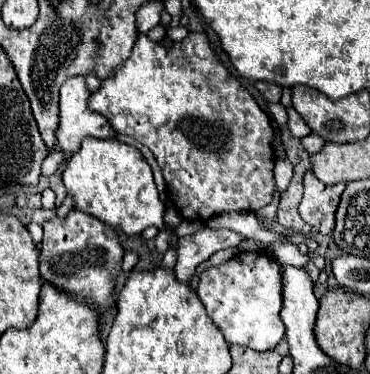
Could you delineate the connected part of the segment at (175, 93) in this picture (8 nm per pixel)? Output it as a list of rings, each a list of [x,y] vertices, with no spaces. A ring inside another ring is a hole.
[[[189,32],[185,40],[173,42],[173,44],[169,44],[169,46],[157,44],[157,42],[153,42],[153,40],[149,40],[147,36],[141,34],[141,36],[137,38],[135,46],[133,46],[131,58],[115,72],[115,76],[111,76],[111,78],[107,78],[107,80],[101,82],[101,88],[99,88],[97,92],[93,92],[91,98],[89,98],[89,106],[91,106],[95,112],[103,114],[103,116],[111,122],[111,126],[113,126],[117,132],[135,138],[137,142],[141,142],[143,146],[147,146],[147,148],[153,152],[155,160],[157,160],[157,164],[159,164],[159,168],[161,168],[161,172],[163,172],[163,176],[165,176],[171,202],[175,204],[175,208],[179,210],[179,214],[183,214],[183,218],[187,218],[187,220],[207,222],[209,218],[219,216],[219,214],[227,214],[227,212],[255,212],[255,210],[261,210],[263,206],[271,204],[271,202],[277,198],[277,184],[275,184],[275,176],[273,176],[273,168],[275,168],[275,160],[277,160],[277,158],[275,158],[275,148],[273,148],[275,130],[271,128],[271,120],[269,120],[269,116],[257,106],[255,98],[253,98],[253,96],[227,72],[227,68],[217,60],[215,52],[213,52],[211,46],[209,46],[209,38],[207,38],[205,32]],[[209,74],[215,76],[215,88],[213,88],[213,90],[205,84],[205,78],[207,78]]]

